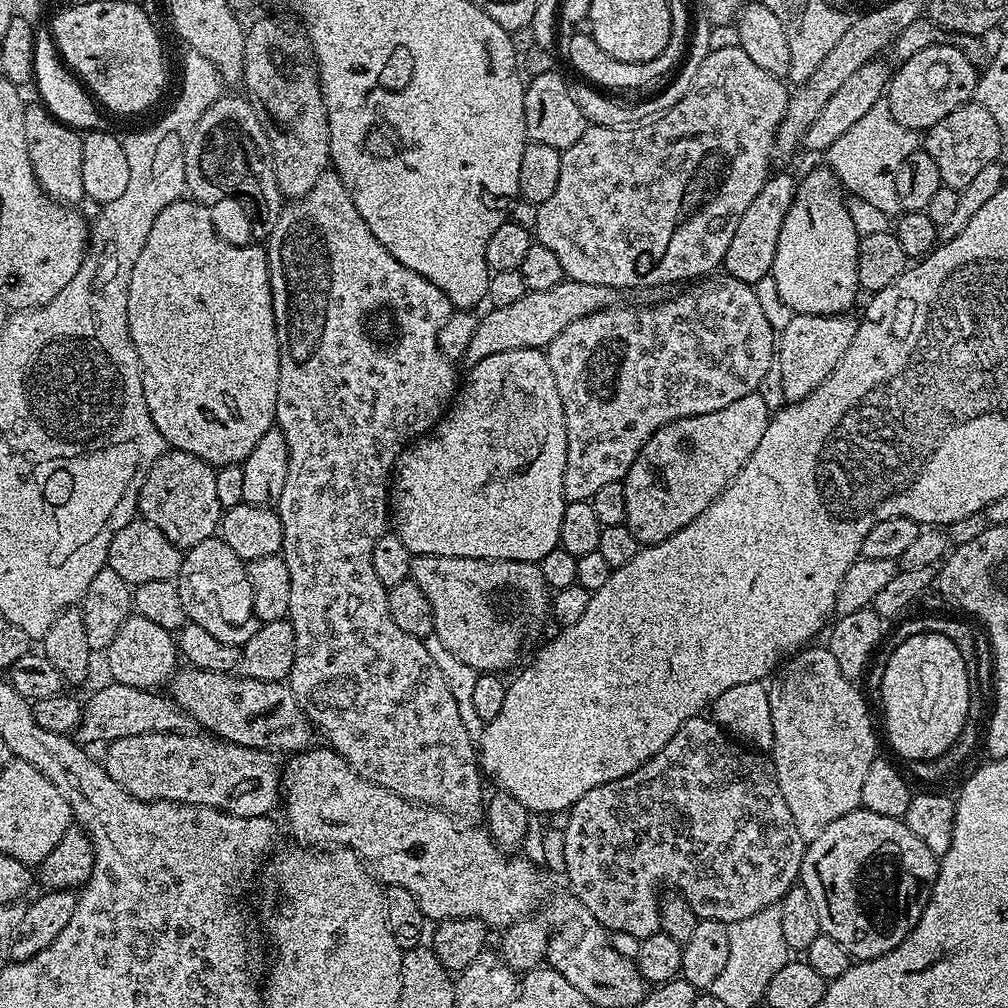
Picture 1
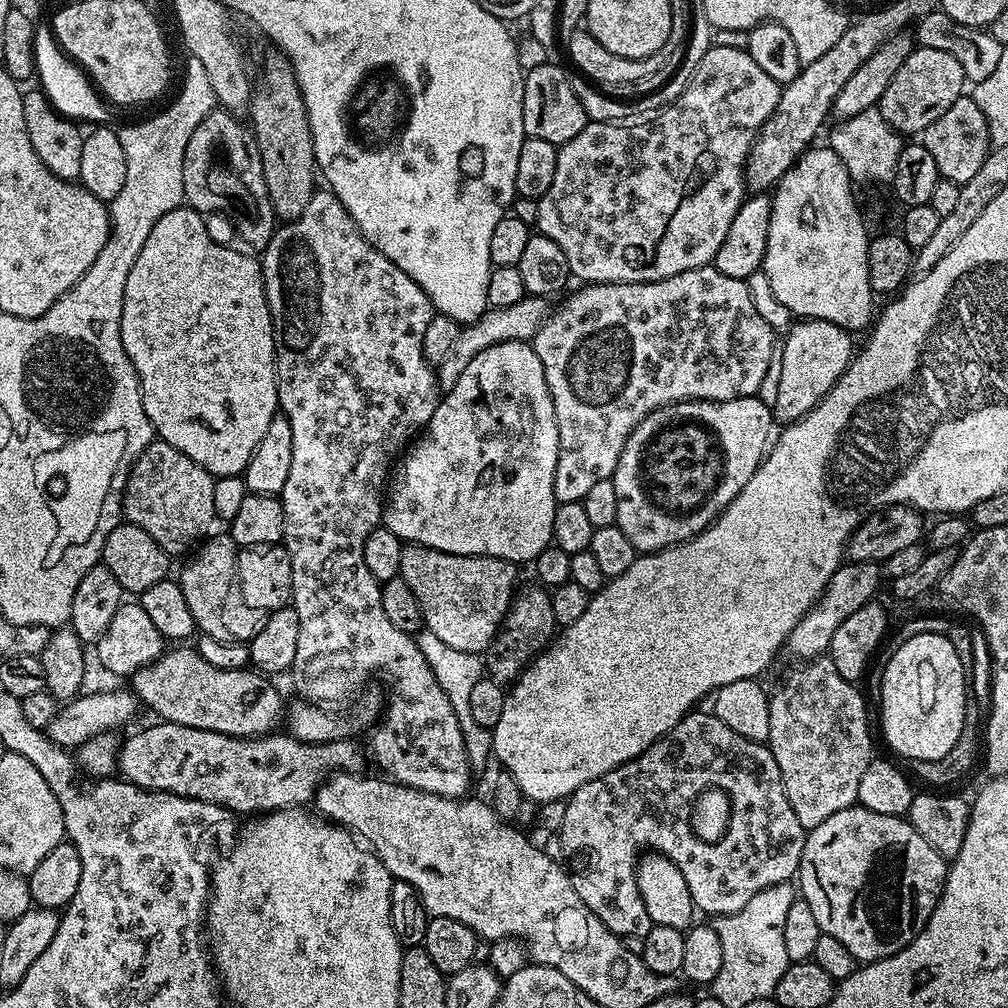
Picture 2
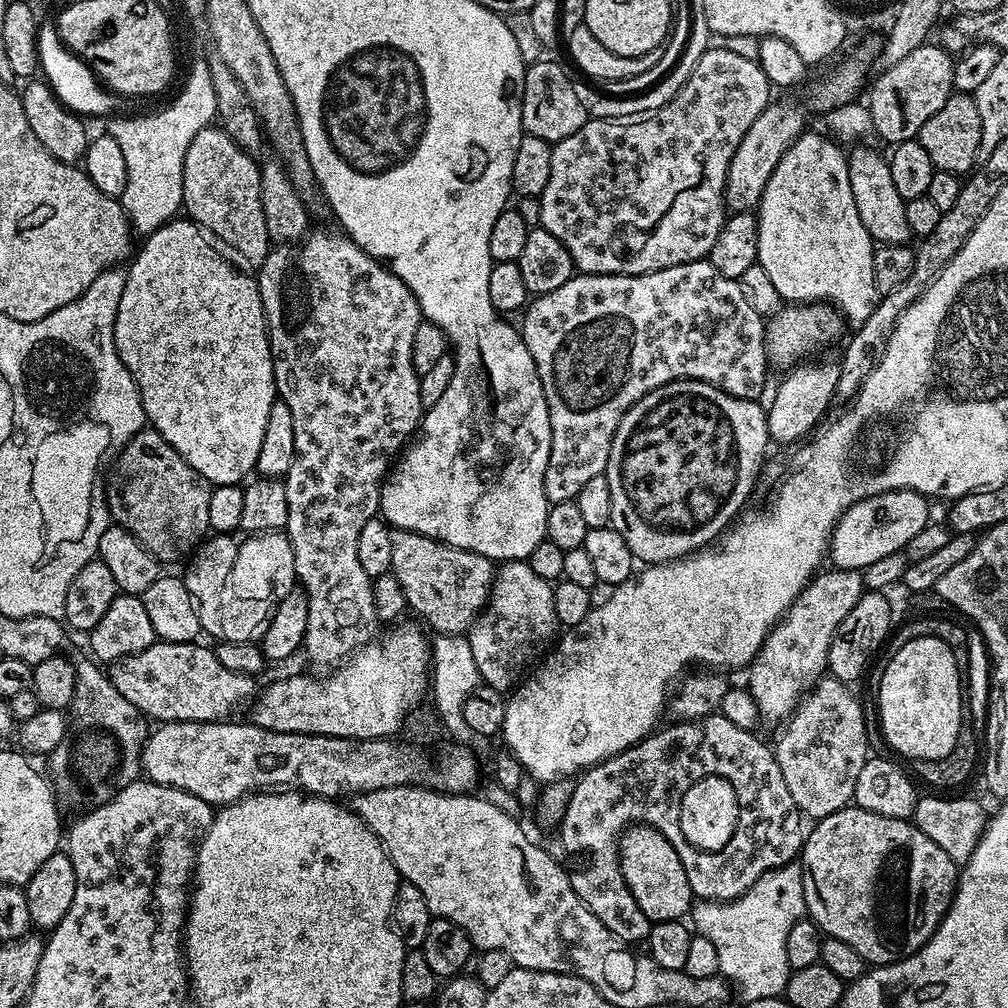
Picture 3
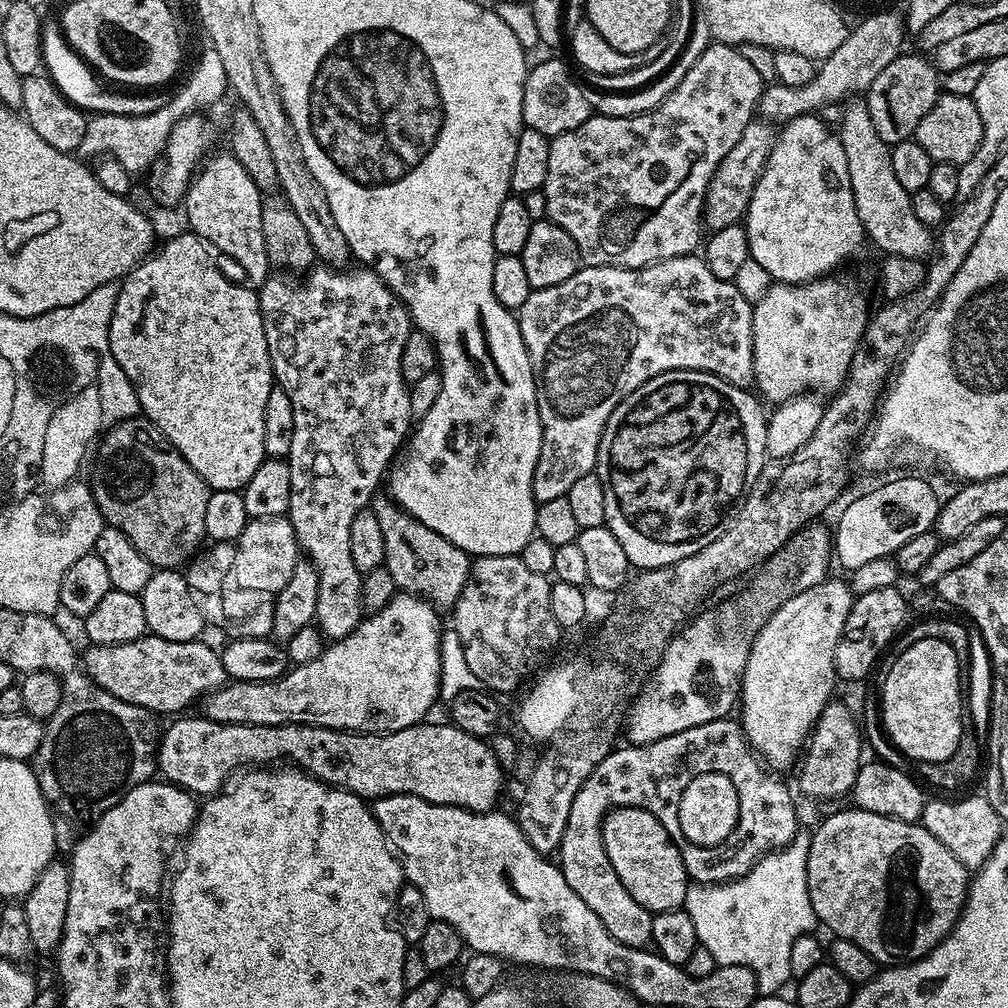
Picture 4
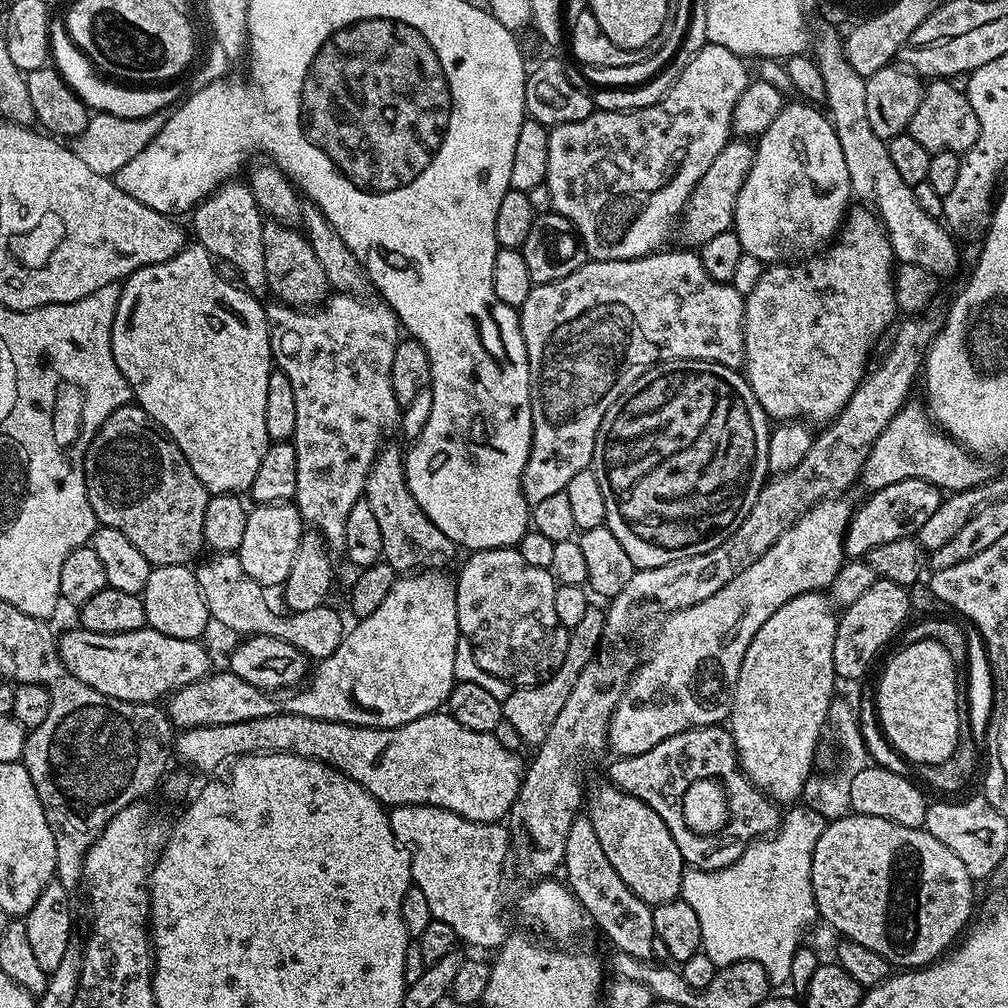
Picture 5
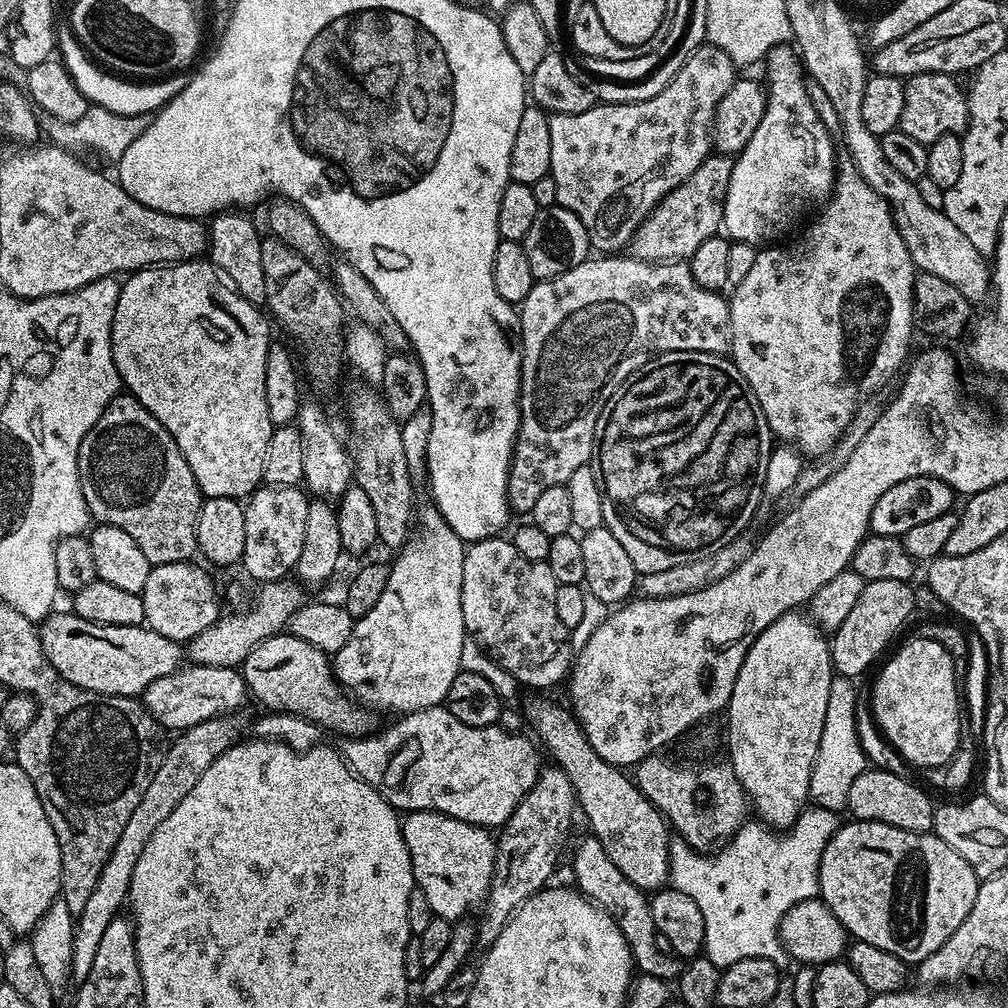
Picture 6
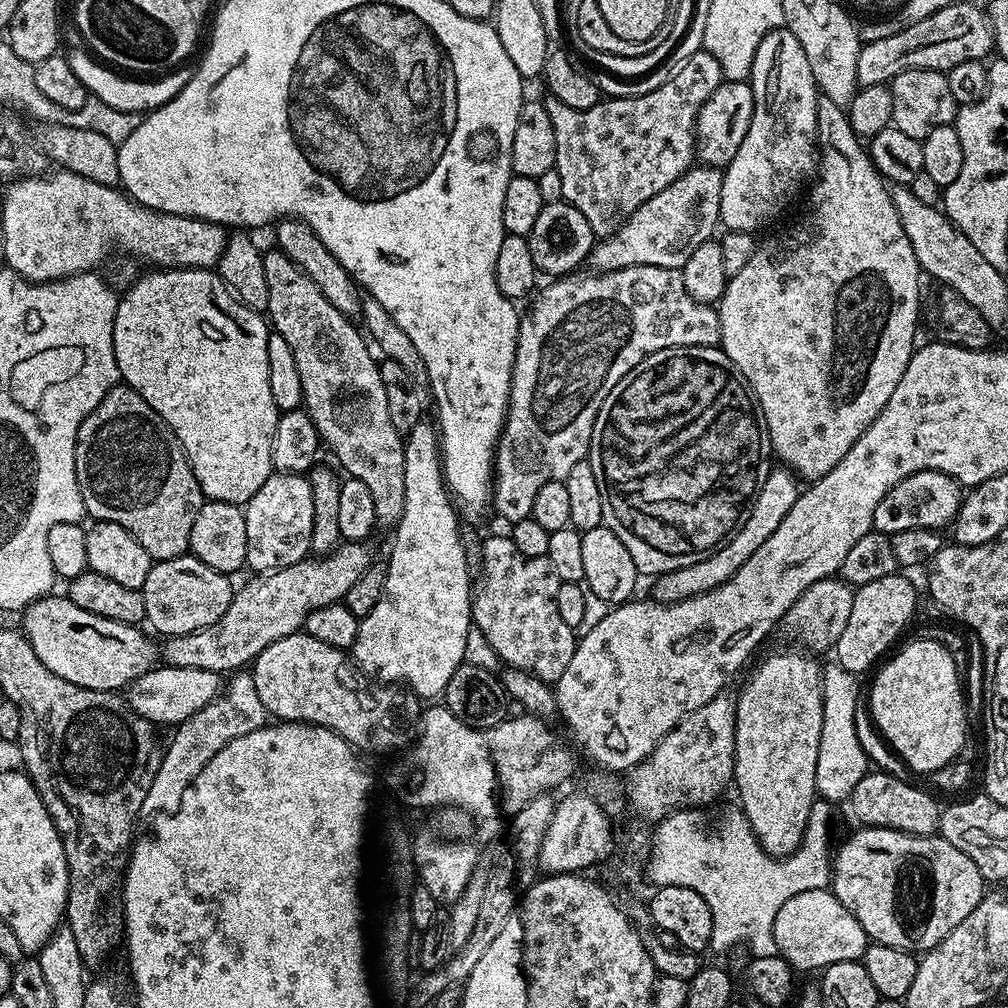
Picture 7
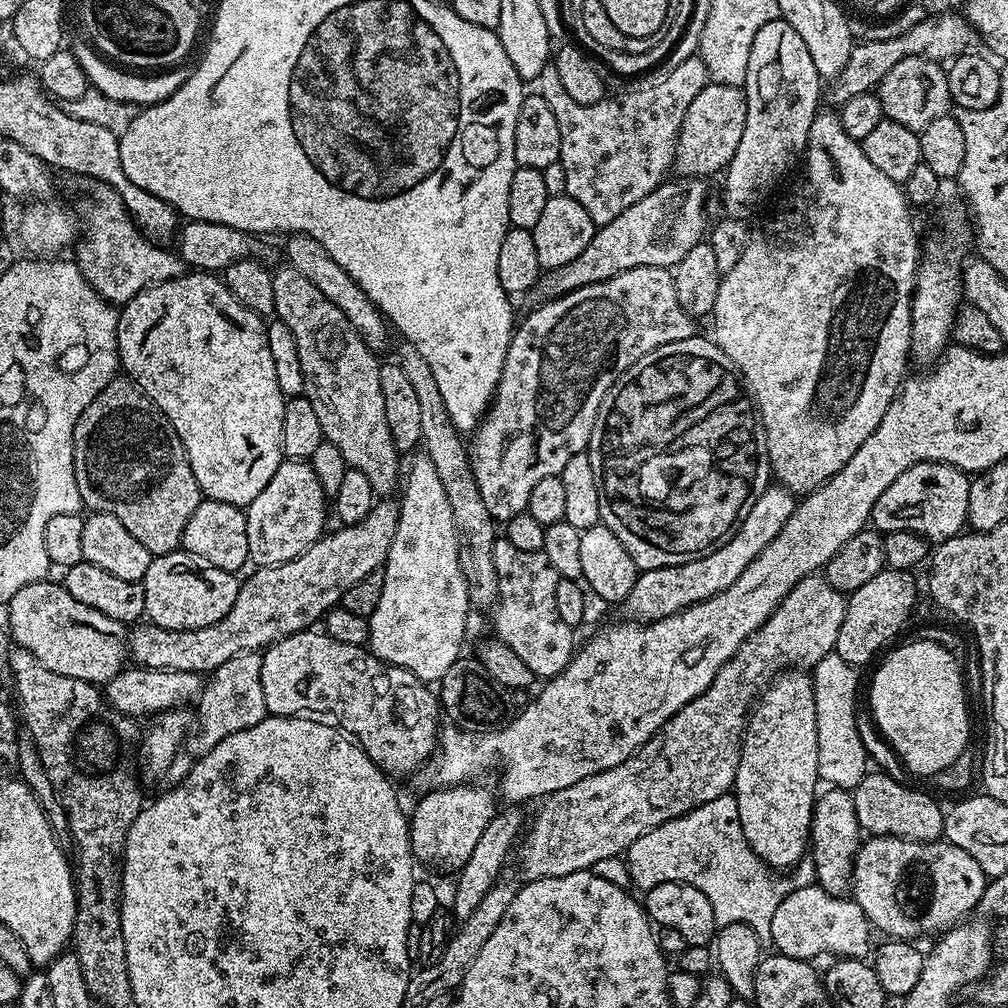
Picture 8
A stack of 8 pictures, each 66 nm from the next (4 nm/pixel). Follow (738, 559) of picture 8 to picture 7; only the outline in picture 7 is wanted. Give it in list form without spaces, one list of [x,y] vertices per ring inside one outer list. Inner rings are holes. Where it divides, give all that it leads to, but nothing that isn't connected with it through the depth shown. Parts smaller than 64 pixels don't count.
[[[773,467],[766,482],[762,482],[762,486],[758,490],[756,501],[750,510],[750,518],[746,518],[742,530],[738,530],[738,534],[734,534],[734,538],[730,538],[730,542],[726,542],[726,546],[722,546],[714,554],[710,554],[710,558],[706,558],[702,562],[694,562],[694,566],[686,566],[682,570],[674,570],[655,577],[653,584],[656,585],[650,592],[651,599],[661,604],[673,604],[722,586],[739,570],[742,562],[746,562],[746,558],[750,558],[750,554],[754,554],[754,550],[758,550],[758,546],[762,546],[762,542],[766,542],[766,538],[770,538],[770,534],[774,534],[774,530],[778,530],[778,526],[782,526],[782,518],[786,518],[786,514],[790,514],[790,506],[794,506],[801,491],[798,477],[791,468]]]

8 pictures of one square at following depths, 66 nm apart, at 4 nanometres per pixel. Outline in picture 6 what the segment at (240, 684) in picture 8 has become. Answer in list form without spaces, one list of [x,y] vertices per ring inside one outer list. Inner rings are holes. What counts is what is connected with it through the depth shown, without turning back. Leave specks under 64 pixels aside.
[[[229,714],[215,716],[206,722],[198,722],[198,726],[188,728],[175,737],[173,744],[167,745],[162,762],[150,781],[146,794],[142,794],[142,802],[134,806],[134,814],[130,814],[130,822],[126,822],[126,830],[118,838],[102,874],[98,878],[98,886],[94,886],[94,894],[90,894],[89,901],[76,916],[76,929],[74,930],[74,954],[72,958],[72,974],[70,977],[73,985],[79,986],[86,982],[90,974],[90,966],[94,966],[94,954],[98,954],[98,942],[102,942],[102,934],[106,934],[106,926],[117,919],[120,907],[125,907],[128,899],[130,878],[134,874],[134,866],[138,866],[138,858],[142,850],[146,850],[146,842],[174,814],[174,806],[194,790],[198,778],[206,774],[206,766],[214,762],[233,744],[241,739],[244,724],[239,720],[239,715]]]

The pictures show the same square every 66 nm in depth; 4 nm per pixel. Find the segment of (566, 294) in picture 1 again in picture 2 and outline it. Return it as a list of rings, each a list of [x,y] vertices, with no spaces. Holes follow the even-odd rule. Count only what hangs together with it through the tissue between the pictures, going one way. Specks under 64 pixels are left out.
[[[525,294],[521,300],[514,302],[514,306],[502,306],[501,308],[489,308],[481,314],[472,324],[463,325],[457,331],[454,342],[446,349],[446,355],[442,362],[434,365],[436,373],[436,383],[441,389],[447,390],[458,382],[462,370],[470,366],[470,362],[483,348],[489,348],[495,344],[501,344],[507,340],[531,341],[537,330],[542,326],[542,322],[547,318],[550,311],[550,304],[543,296],[530,296]]]

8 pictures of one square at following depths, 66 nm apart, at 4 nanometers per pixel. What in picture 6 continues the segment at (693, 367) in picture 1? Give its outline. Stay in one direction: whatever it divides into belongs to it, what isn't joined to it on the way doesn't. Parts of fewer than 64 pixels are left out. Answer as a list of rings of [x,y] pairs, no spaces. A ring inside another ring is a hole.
[[[604,254],[595,260],[583,260],[578,266],[566,270],[566,274],[556,276],[553,280],[541,280],[532,285],[530,294],[526,294],[523,304],[519,305],[520,317],[520,353],[522,366],[520,367],[520,429],[516,435],[516,444],[512,447],[512,465],[508,468],[508,506],[513,513],[531,513],[535,500],[550,490],[550,486],[567,485],[570,474],[578,470],[592,458],[592,443],[594,430],[598,418],[602,414],[602,406],[634,374],[634,370],[641,368],[653,356],[660,356],[664,352],[705,352],[715,356],[727,353],[730,348],[730,310],[728,300],[720,292],[711,292],[698,282],[694,282],[694,274],[687,263],[669,262],[667,264],[652,264],[648,260],[633,260],[628,254]]]

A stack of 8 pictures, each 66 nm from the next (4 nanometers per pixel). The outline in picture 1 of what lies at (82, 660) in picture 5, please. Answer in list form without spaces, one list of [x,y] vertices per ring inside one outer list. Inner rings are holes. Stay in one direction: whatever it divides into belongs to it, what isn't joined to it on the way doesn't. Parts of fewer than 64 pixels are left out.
[[[184,666],[172,673],[170,677],[171,688],[171,700],[181,710],[190,714],[205,733],[229,744],[237,744],[243,748],[258,748],[262,752],[273,754],[307,752],[309,748],[313,747],[314,725],[308,716],[300,711],[298,702],[287,683],[278,680],[255,680],[232,672],[211,672],[210,670]]]

